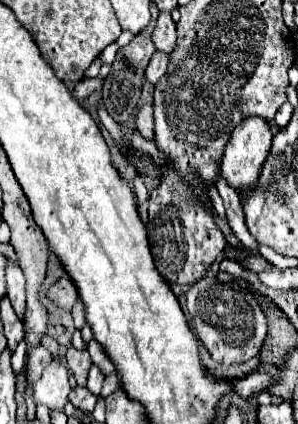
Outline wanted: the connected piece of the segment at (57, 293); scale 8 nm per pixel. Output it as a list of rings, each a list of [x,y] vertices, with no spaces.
[[[64,274],[52,288],[50,288],[50,294],[48,294],[50,300],[54,300],[60,308],[64,310],[72,310],[74,302],[80,298],[76,288],[74,288],[74,282],[70,280],[68,274]]]

